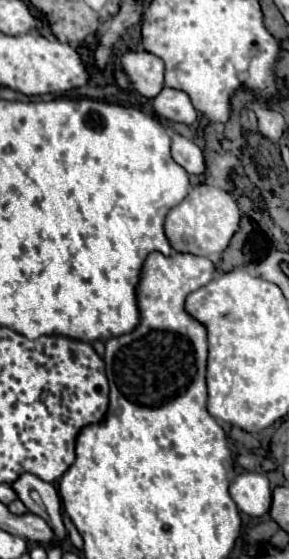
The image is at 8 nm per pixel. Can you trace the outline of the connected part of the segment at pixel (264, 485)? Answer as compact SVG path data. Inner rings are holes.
M240 473L232 485L230 495L238 509L250 517L264 517L272 507L272 489L264 473Z

